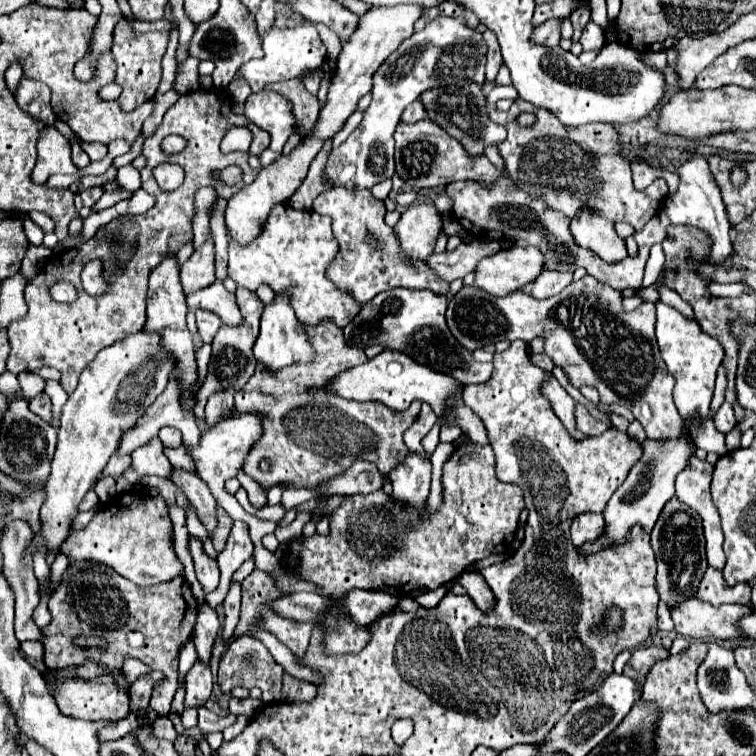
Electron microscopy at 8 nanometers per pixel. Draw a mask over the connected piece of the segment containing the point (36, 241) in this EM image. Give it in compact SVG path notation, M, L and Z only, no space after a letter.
M25 219L25 231L27 231L27 239L29 239L31 245L41 245L43 243L45 233L31 219Z

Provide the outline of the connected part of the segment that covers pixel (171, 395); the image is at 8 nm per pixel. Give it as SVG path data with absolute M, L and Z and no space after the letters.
M171 379L167 389L157 397L157 401L149 407L149 411L137 419L137 425L127 431L119 445L119 455L129 455L137 447L145 445L151 437L159 433L161 427L171 425L177 427L183 433L183 443L197 445L201 437L201 429L193 417L193 413L187 413L179 401L179 381Z

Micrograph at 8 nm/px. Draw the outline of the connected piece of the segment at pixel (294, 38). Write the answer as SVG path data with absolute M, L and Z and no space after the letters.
M299 25L293 29L269 29L269 33L263 37L263 59L251 59L249 63L241 65L233 79L245 79L251 87L251 93L259 93L265 89L265 85L275 81L285 81L291 77L299 77L305 69L317 69L319 63L323 63L325 57L325 45L319 39L319 33L313 25Z

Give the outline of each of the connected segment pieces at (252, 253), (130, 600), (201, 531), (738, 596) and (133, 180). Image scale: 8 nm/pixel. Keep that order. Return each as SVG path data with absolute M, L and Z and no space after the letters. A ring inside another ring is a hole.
M281 203L271 209L265 227L267 229L245 247L229 241L229 277L249 291L255 291L261 283L267 283L271 289L285 289L291 295L299 321L307 325L333 319L339 327L345 327L347 321L359 313L361 305L351 293L343 293L335 283L327 281L327 265L331 265L339 251L339 243L331 231L331 219L315 211L297 211Z
M95 561L69 563L67 571L61 575L61 583L49 597L49 611L53 619L47 627L41 629L41 643L45 647L43 661L47 669L69 669L91 661L111 671L121 671L125 657L135 657L147 667L165 673L167 677L165 681L159 681L157 689L153 691L149 703L151 711L155 711L159 717L167 717L172 707L174 712L181 715L186 689L185 684L180 687L177 685L177 659L181 645L193 635L199 606L198 602L187 605L183 597L185 588L191 590L183 577L153 587L137 587L113 569L107 569L107 565L103 567ZM133 631L143 635L143 645L139 649L133 649L127 641L127 635ZM75 633L97 633L111 645L107 647L107 651L79 651L73 645Z
M194 508L186 510L185 516L189 534L198 538L202 542L205 553L211 558L216 559L218 552L215 550L204 526L199 521L196 510Z
M707 569L703 575L703 581L695 593L699 601L705 601L709 605L723 605L723 603L741 603L749 605L751 603L751 585L749 583L737 583L737 585L727 585L721 571L717 569Z
M125 165L117 171L117 183L127 191L137 191L141 187L141 175L133 165Z

